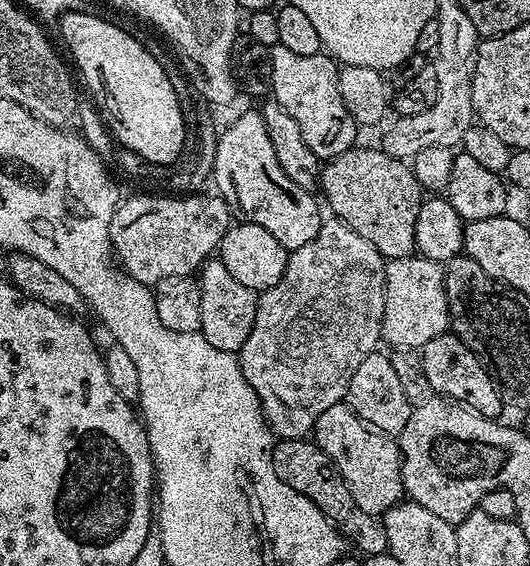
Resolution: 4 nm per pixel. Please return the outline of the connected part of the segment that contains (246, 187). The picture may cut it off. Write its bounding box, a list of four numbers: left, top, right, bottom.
[213,111,325,251]

